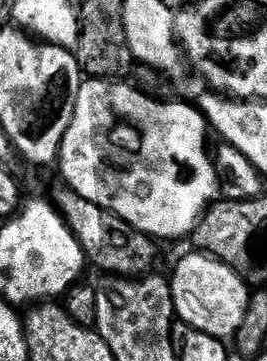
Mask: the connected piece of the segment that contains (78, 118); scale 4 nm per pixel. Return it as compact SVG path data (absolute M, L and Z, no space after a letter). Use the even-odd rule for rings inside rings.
M87 78L80 83L73 101L75 113L66 121L67 129L59 144L57 169L67 179L64 180L66 187L81 194L81 198L89 198L89 202L97 202L97 206L125 218L125 222L146 236L160 241L190 237L204 212L221 196L219 169L209 148L207 152L207 117L198 107L158 104L153 97L119 83L123 82L111 78Z

